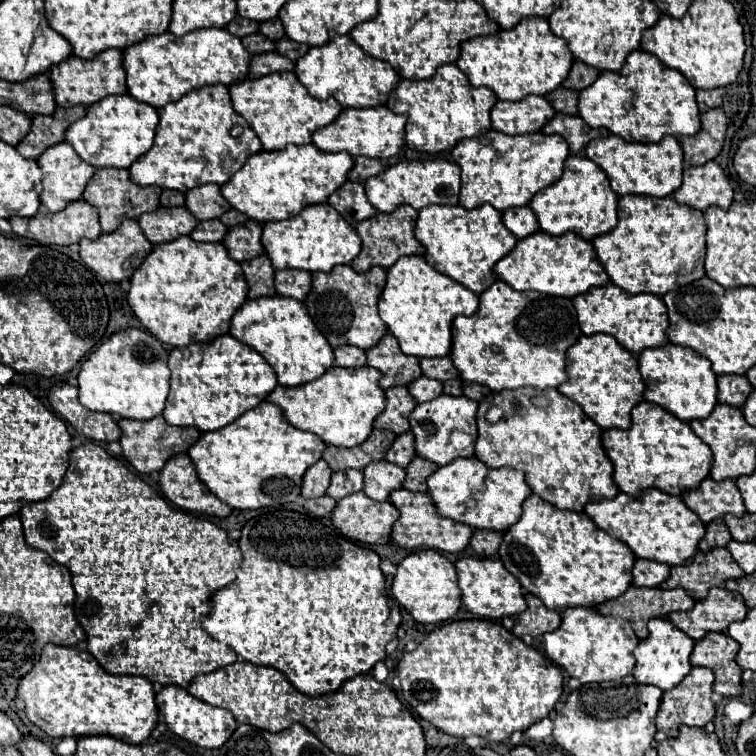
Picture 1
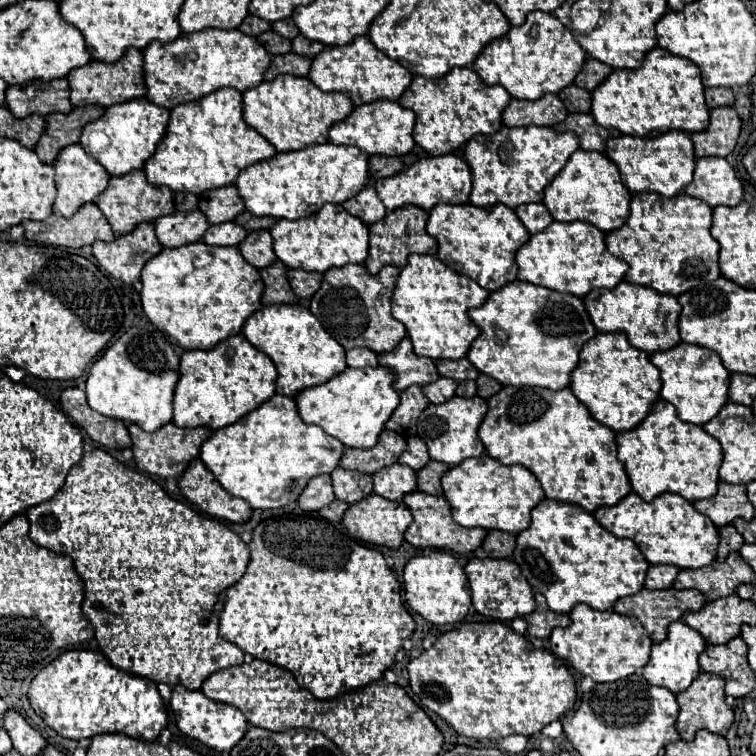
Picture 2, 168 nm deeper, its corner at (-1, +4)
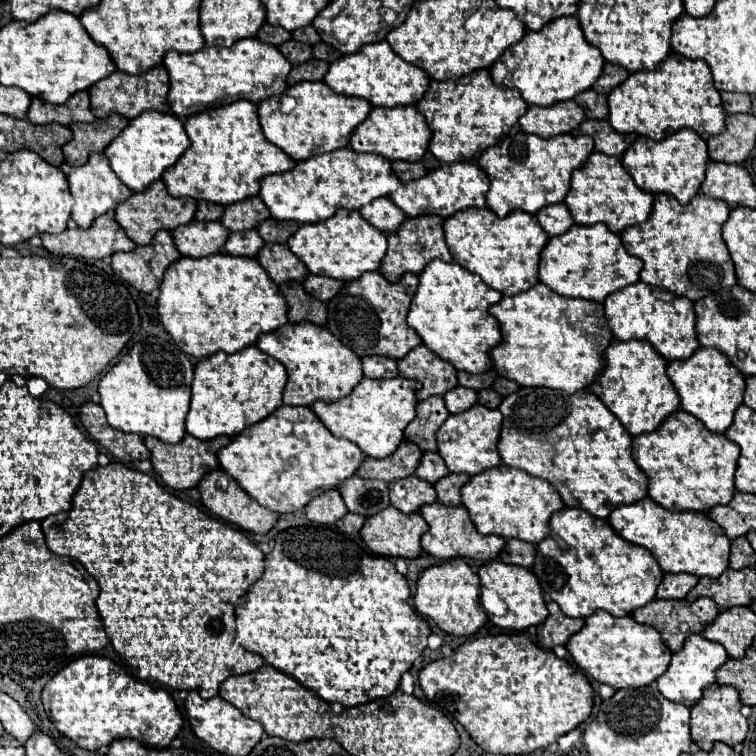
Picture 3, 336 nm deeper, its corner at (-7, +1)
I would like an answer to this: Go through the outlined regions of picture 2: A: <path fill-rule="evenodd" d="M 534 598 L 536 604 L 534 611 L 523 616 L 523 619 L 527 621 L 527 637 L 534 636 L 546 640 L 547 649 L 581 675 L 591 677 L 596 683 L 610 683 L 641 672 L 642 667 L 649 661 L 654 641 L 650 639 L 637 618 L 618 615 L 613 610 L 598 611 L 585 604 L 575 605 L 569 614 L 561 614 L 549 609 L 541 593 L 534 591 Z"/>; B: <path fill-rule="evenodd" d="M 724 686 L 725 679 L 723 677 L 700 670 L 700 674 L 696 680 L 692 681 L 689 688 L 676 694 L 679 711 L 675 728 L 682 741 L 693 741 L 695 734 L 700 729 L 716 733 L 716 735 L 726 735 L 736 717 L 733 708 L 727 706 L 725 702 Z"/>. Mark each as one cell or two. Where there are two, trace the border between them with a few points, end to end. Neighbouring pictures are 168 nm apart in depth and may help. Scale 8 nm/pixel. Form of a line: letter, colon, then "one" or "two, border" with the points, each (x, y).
A: two, border (568, 614), (570, 623), (566, 626), (556, 627), (547, 637), (547, 640)
B: one

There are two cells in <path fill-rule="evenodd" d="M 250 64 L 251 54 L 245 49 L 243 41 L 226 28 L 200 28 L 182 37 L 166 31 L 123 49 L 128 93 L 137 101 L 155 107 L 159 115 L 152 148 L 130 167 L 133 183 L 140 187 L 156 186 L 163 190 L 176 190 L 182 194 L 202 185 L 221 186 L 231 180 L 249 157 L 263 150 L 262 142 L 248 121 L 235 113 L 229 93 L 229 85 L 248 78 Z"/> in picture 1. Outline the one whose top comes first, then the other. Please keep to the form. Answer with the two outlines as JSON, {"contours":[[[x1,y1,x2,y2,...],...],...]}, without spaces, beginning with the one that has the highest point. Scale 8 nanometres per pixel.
{"contours":[[[200,28,176,37,166,31,123,49,128,93,137,101,148,103,156,110,187,96,196,89,212,85,232,85,249,76,251,54,240,37,226,28]],[[212,85,211,87,196,89,187,93,180,100,164,105,158,109,159,122,156,129,152,148,142,155,130,167,130,178,140,187,156,186,163,190,176,190,177,192,191,191,202,185,227,184,236,171,244,166,252,155,263,150,262,142,250,127,248,121,235,113,229,93,229,86]]]}

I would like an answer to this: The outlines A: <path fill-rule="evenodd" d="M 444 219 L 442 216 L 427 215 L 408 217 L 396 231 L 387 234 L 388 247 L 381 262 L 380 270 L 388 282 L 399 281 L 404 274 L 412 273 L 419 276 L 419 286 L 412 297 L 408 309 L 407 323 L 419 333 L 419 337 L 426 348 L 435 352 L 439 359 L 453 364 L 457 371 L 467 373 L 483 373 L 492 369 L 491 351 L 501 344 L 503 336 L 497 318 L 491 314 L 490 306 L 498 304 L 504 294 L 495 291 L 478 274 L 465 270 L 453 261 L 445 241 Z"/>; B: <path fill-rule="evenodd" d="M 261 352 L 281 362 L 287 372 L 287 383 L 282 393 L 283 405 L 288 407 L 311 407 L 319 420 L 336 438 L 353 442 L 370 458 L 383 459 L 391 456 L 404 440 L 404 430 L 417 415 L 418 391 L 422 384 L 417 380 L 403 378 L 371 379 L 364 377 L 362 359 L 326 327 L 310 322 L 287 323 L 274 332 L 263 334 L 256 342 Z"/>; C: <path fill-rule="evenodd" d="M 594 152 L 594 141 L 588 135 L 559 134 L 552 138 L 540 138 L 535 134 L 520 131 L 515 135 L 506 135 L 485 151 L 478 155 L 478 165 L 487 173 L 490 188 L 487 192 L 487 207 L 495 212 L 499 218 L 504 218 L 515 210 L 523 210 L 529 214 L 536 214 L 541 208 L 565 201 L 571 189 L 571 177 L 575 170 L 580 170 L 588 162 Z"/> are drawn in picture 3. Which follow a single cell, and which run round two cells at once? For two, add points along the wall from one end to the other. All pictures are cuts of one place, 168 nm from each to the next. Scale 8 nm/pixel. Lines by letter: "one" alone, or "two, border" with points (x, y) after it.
A: two, border (452, 261), (433, 259), (417, 274)
B: two, border (364, 377), (341, 399), (330, 402), (318, 400), (310, 406)
C: one

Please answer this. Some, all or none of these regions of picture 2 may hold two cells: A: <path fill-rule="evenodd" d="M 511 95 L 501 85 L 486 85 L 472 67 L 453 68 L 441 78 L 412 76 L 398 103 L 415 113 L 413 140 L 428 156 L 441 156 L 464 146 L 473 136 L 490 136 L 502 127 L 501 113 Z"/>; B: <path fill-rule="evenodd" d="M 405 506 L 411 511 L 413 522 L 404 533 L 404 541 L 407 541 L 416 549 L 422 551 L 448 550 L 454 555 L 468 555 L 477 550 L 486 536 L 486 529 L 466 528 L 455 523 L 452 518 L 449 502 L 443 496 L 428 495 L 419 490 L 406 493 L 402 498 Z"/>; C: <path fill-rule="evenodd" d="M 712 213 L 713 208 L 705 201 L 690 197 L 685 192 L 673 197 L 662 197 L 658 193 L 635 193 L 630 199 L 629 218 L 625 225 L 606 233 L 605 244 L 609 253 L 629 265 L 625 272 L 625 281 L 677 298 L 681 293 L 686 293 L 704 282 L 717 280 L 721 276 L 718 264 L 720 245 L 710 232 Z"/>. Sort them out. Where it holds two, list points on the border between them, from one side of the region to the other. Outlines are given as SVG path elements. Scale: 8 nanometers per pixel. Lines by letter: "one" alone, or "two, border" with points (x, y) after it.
A: one
B: one
C: one

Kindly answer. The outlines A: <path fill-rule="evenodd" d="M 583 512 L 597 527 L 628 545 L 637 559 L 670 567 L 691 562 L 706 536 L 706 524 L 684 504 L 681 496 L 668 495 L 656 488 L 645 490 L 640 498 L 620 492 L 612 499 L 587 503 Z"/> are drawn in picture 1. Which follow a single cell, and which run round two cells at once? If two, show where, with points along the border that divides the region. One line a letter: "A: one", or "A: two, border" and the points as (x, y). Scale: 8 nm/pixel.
A: one

